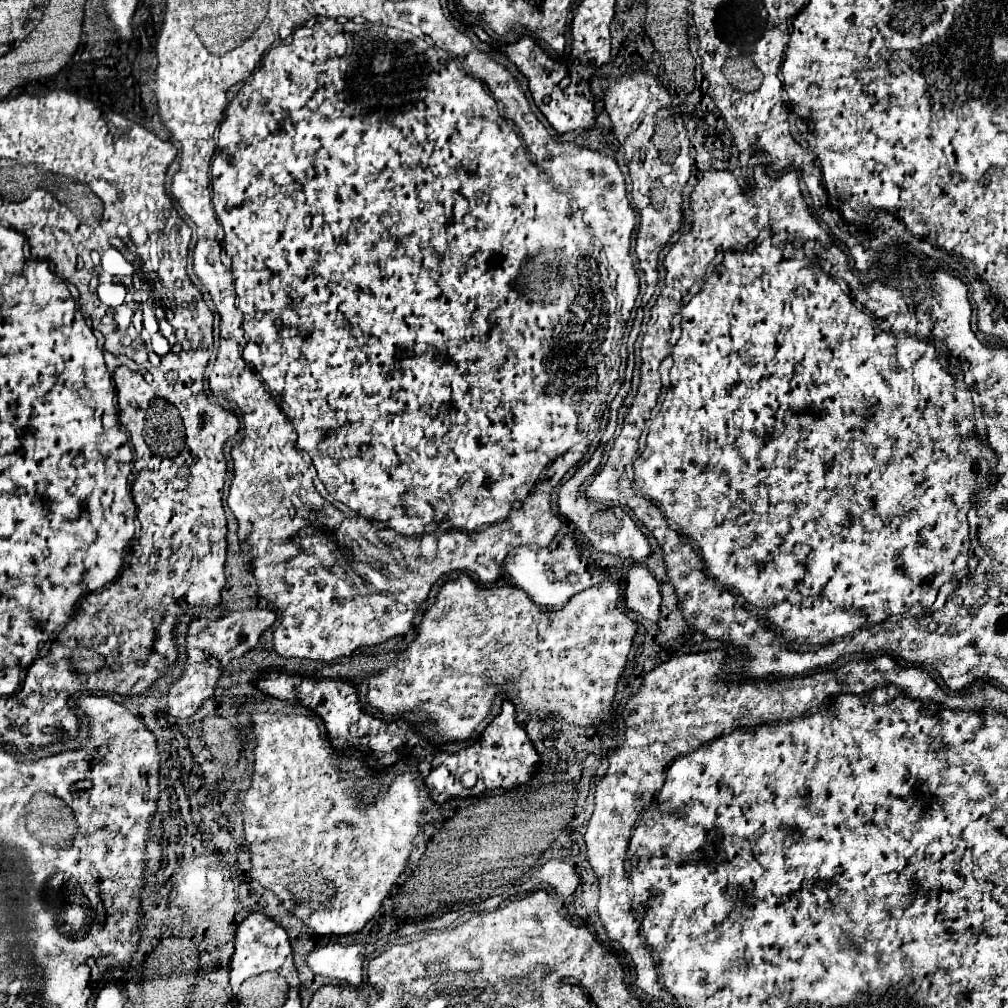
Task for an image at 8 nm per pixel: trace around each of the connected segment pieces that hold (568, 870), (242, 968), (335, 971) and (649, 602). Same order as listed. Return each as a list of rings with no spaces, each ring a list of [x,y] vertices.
[[[550,858],[546,864],[542,864],[538,868],[538,874],[540,874],[540,880],[546,886],[554,888],[562,896],[570,896],[576,890],[576,886],[578,886],[576,870],[564,860]]]
[[[250,912],[236,928],[236,944],[234,944],[234,954],[230,958],[230,986],[232,986],[232,990],[238,992],[238,986],[248,976],[254,976],[258,972],[266,972],[266,970],[278,970],[278,974],[282,974],[288,980],[296,978],[292,948],[290,948],[286,930],[272,918],[264,916],[262,912]]]
[[[324,944],[316,946],[308,956],[306,964],[314,974],[336,978],[358,986],[362,982],[362,962],[366,958],[364,944]]]
[[[632,564],[626,576],[624,604],[628,610],[656,622],[660,614],[660,584],[642,564]]]

